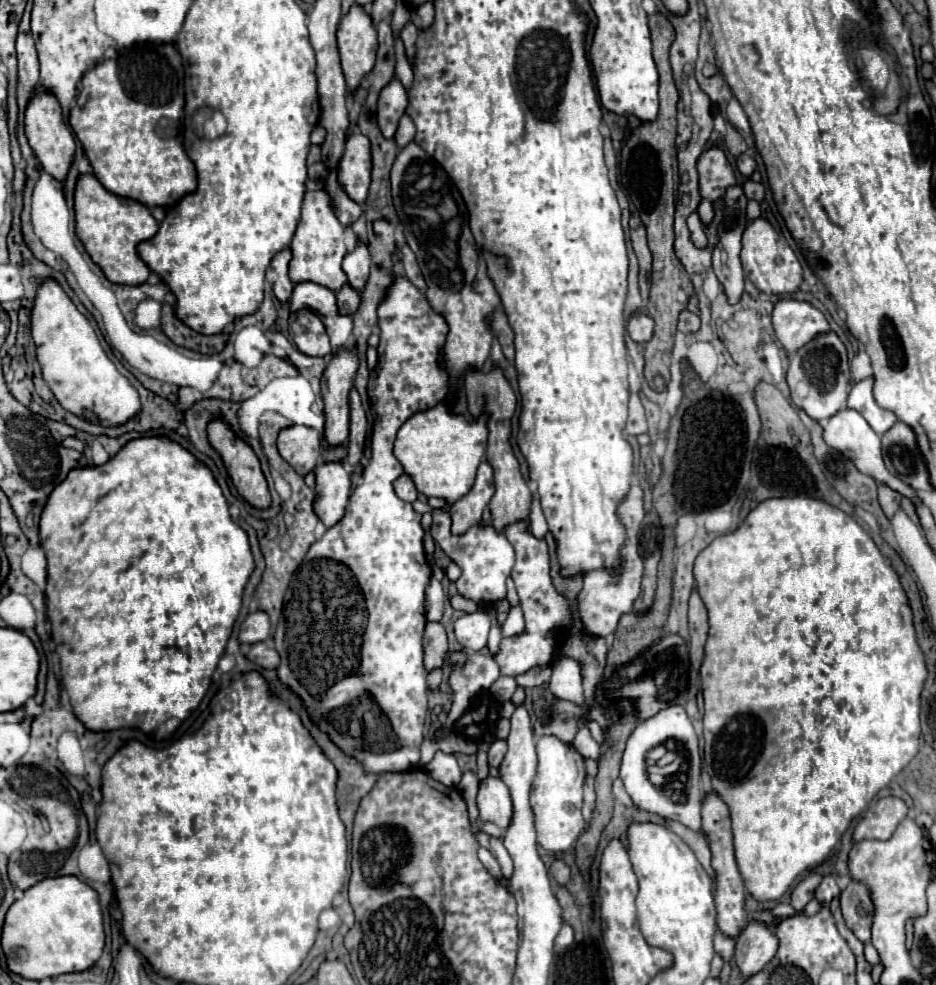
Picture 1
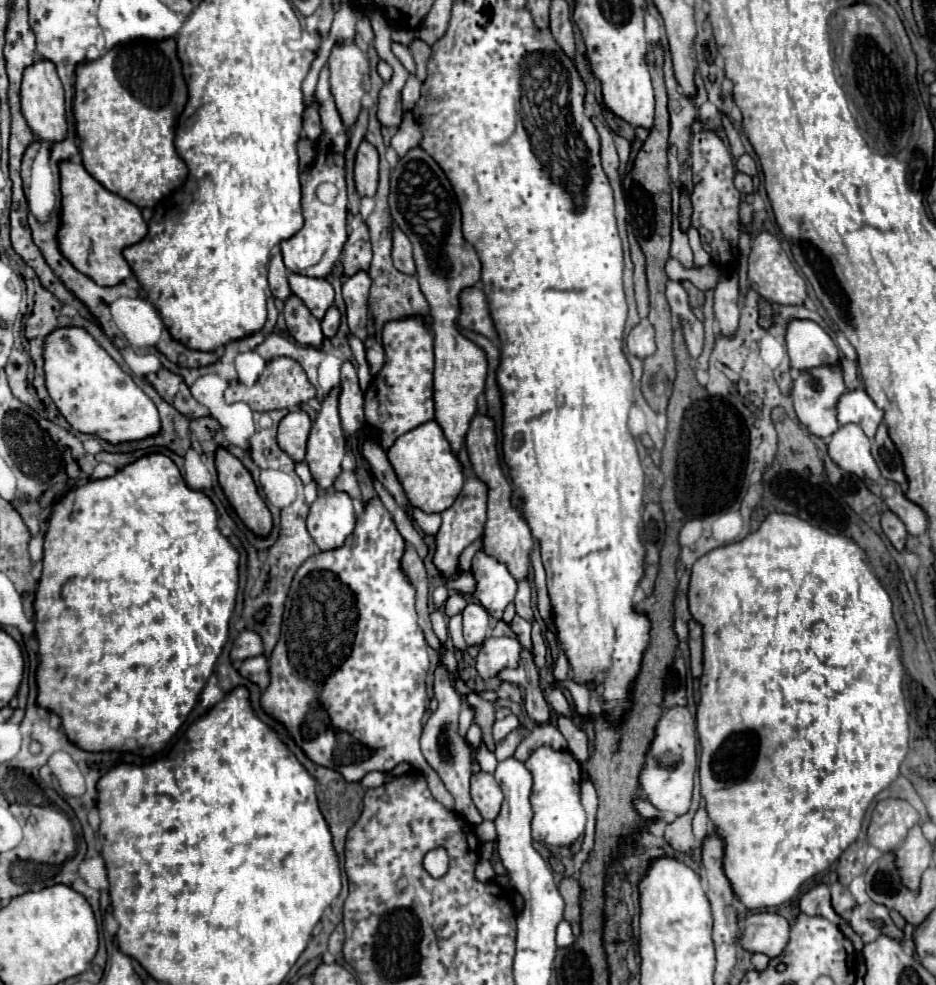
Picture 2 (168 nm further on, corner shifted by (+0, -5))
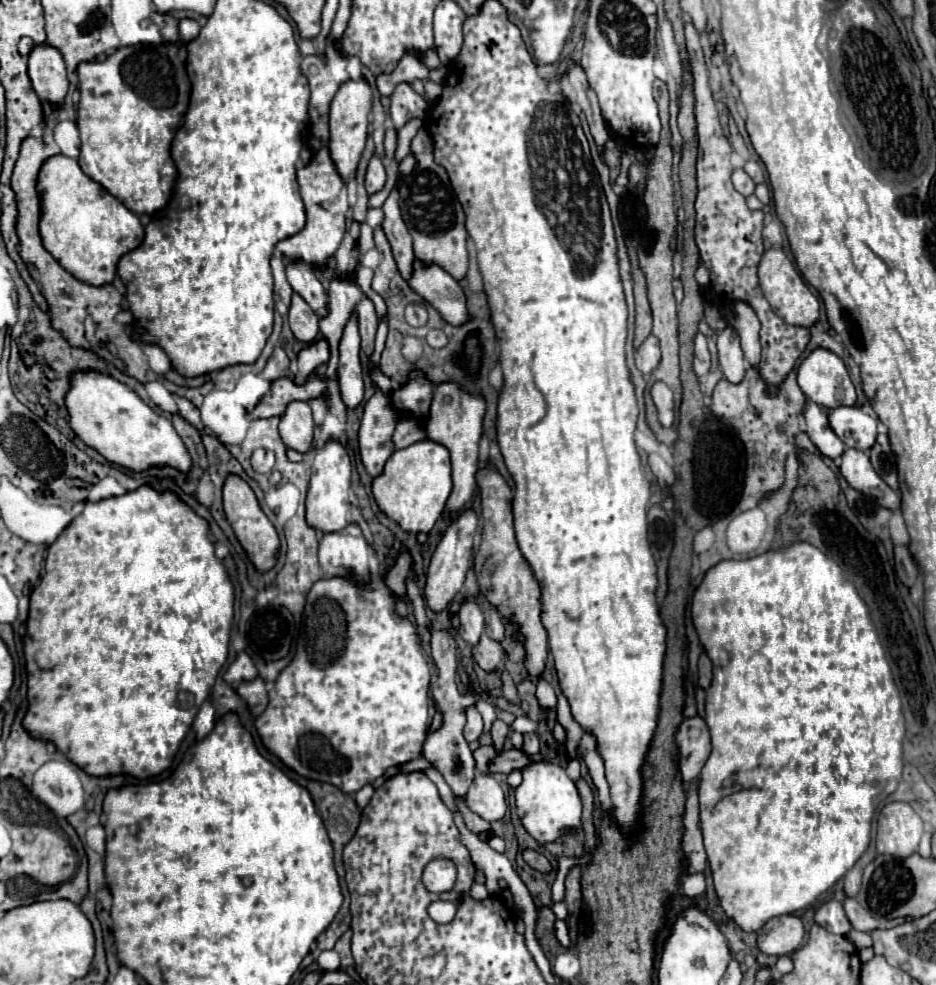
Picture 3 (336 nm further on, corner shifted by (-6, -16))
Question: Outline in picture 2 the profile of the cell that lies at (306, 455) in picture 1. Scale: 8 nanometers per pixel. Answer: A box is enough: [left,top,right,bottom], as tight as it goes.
[278,409,312,463]

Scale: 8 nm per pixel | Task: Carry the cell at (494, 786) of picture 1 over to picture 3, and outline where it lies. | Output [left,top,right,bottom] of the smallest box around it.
[464,774,506,822]

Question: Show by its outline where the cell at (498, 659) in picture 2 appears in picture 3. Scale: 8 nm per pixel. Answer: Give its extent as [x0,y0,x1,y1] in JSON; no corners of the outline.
[472,634,506,672]

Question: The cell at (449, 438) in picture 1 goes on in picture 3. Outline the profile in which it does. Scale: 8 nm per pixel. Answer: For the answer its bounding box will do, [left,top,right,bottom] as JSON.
[372,440,450,534]

